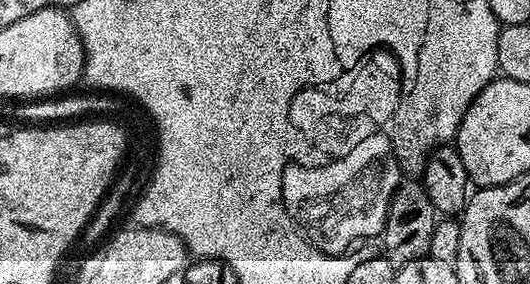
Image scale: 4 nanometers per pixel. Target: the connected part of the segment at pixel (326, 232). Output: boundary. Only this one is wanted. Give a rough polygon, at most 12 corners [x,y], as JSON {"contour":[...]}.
{"contour":[[382,137],[330,169],[282,170],[289,220],[321,251],[377,238],[404,178]]}

